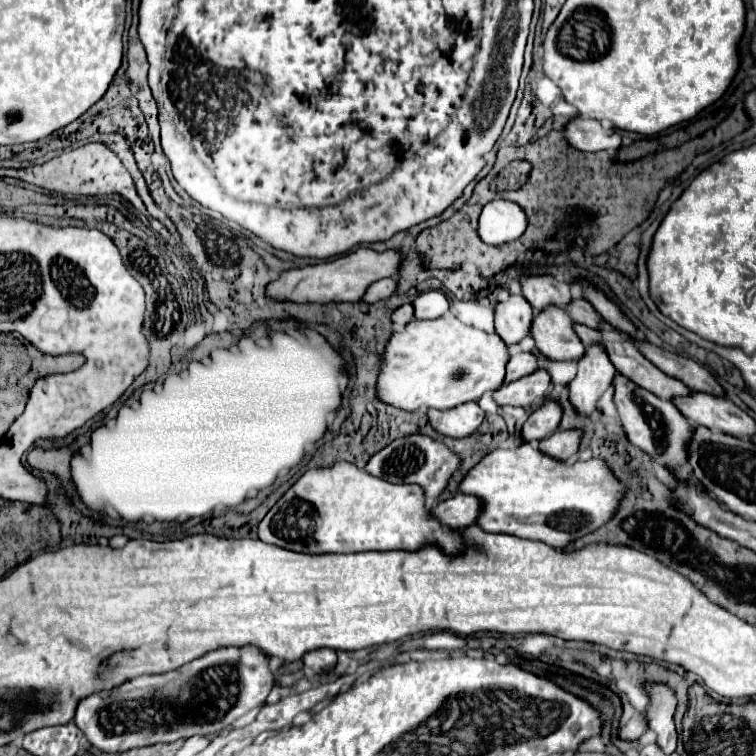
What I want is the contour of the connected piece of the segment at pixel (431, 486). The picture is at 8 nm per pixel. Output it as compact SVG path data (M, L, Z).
M408 435L402 439L392 441L388 447L380 449L368 463L366 471L372 473L374 477L380 477L388 483L418 483L426 491L428 503L436 501L438 495L446 489L452 473L460 467L462 459L448 449L442 441L436 441L428 435Z

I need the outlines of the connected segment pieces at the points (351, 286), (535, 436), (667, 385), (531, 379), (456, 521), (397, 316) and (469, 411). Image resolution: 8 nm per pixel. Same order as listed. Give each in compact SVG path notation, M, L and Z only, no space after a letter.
M358 247L356 251L342 255L334 261L324 261L318 265L284 271L274 283L268 285L268 295L272 295L272 299L288 299L288 301L298 301L298 303L360 301L372 283L376 283L384 277L398 275L402 261L404 261L402 251L388 249L384 253L378 253L370 247Z
M556 399L544 401L540 405L540 409L536 409L524 423L522 427L522 435L528 443L532 441L540 441L548 435L552 435L562 419L562 405Z
M574 323L574 331L576 331L576 335L580 337L580 341L582 341L584 345L602 343L602 345L606 347L608 355L610 355L610 361L616 365L618 373L622 373L624 377L632 379L632 381L634 381L636 385L640 385L640 387L646 387L646 389L652 391L656 397L672 401L672 399L676 399L676 397L686 397L686 395L690 395L690 389L688 389L684 383L680 383L678 379L674 379L674 377L662 373L656 365L652 365L648 359L644 359L644 355L640 355L638 347L634 347L634 343L630 343L628 337L620 335L618 331L614 331L614 329L610 329L610 327L606 327L606 329L602 329L602 331L596 331L596 329L584 327L584 325L580 325L580 323Z
M538 369L528 377L522 377L518 381L512 381L510 385L500 387L500 391L494 391L492 397L500 407L506 405L528 407L534 403L536 397L546 395L548 387L550 387L550 375L546 373L546 369Z
M458 493L456 497L438 503L432 509L432 515L448 527L470 527L476 525L480 511L482 511L482 503L478 497Z
M408 303L408 305L398 307L398 309L392 313L392 323L394 323L396 329L402 329L406 323L410 323L412 317L414 317L414 307Z
M462 403L460 407L452 407L446 411L428 409L428 417L440 433L450 437L466 437L480 427L484 411L478 407L478 403Z

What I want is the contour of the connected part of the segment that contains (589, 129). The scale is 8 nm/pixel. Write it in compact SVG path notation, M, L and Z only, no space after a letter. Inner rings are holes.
M572 119L566 127L566 139L572 147L580 151L602 151L620 149L622 137L616 129L604 129L592 119Z

